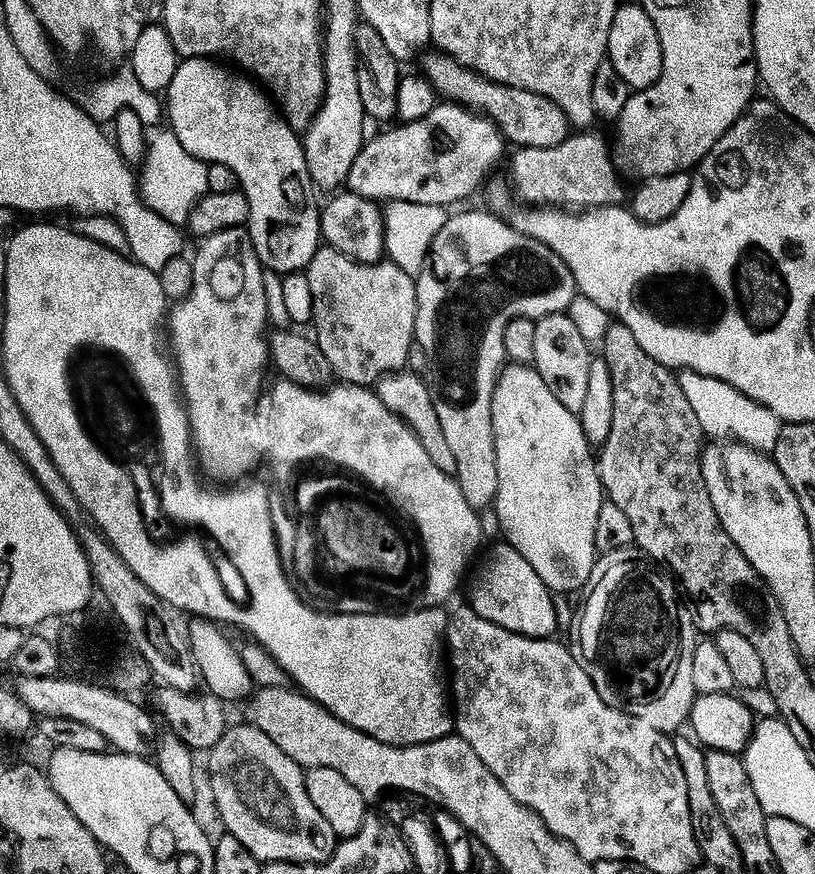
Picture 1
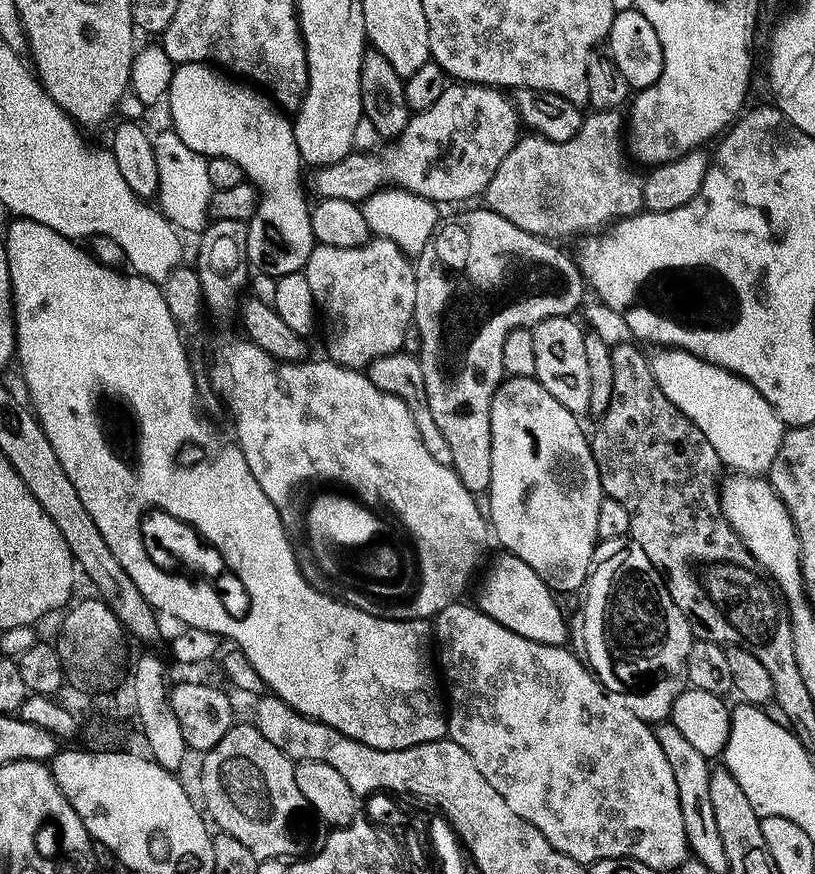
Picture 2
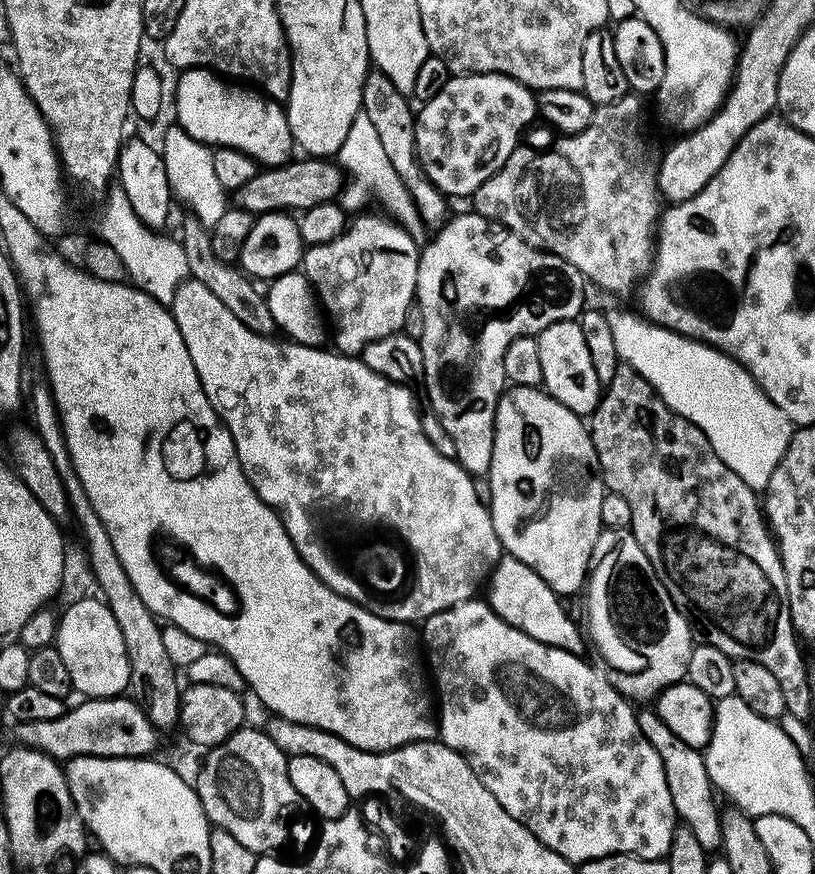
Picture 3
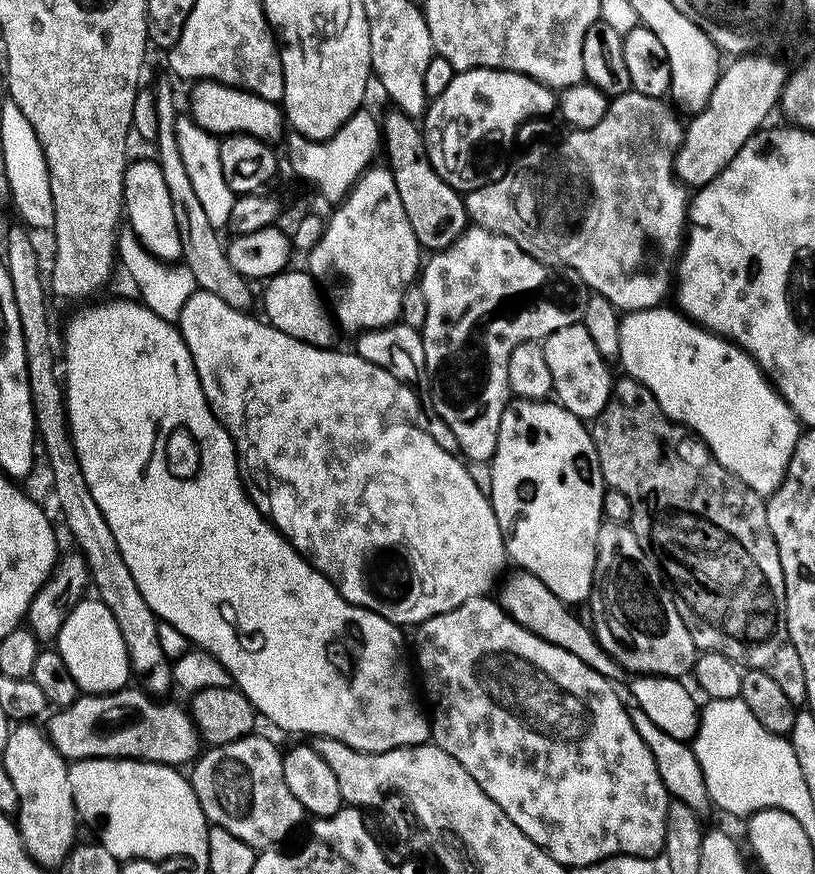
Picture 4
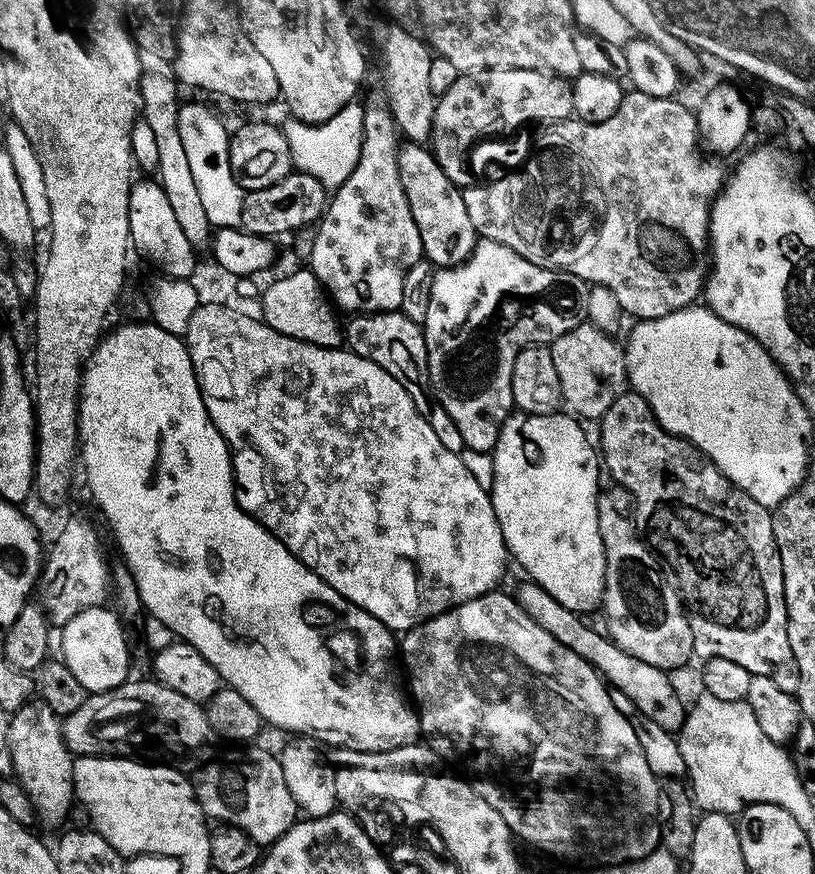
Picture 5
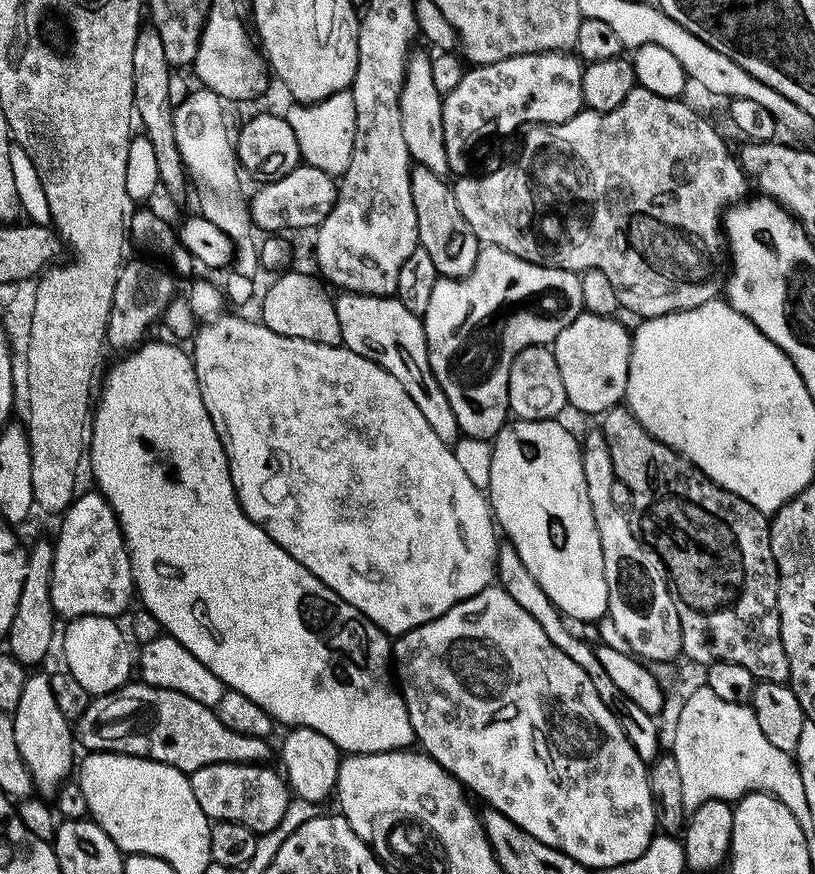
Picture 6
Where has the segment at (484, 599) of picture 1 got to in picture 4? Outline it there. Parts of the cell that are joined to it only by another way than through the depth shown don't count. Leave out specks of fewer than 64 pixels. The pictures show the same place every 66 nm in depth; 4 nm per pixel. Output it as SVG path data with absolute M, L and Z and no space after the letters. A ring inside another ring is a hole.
M513 571L513 575L503 581L499 589L498 600L508 616L514 617L522 627L530 630L544 641L574 654L574 658L582 658L586 666L602 674L607 680L615 681L616 675L621 675L622 669L603 646L599 639L595 640L591 632L571 613L573 612L564 601L558 599L544 582L529 572Z

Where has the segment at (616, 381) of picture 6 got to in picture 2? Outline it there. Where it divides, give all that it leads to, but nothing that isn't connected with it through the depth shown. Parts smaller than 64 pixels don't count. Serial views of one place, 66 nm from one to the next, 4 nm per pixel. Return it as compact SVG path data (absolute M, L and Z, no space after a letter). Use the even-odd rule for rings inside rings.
M555 316L534 325L534 379L543 388L550 390L552 397L562 402L566 410L580 418L588 412L590 406L590 370L586 367L585 329L574 321L567 316Z

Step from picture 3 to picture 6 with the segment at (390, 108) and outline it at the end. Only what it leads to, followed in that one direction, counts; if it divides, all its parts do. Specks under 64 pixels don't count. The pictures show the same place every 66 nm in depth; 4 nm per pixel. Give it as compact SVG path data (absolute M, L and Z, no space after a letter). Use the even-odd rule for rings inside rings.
M413 167L410 198L414 198L414 218L418 218L419 248L430 254L436 273L457 280L474 270L474 262L478 262L482 255L482 245L474 230L470 230L470 222L462 218L462 210L458 210L458 198L454 198L452 193L453 185L448 182L445 177L434 174L434 170Z

